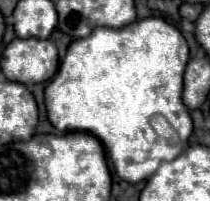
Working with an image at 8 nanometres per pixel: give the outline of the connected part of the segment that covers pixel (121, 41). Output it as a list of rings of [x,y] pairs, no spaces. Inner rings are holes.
[[[148,17],[134,21],[124,29],[94,29],[92,35],[72,41],[68,53],[60,65],[56,77],[46,85],[46,111],[50,123],[66,131],[86,131],[98,137],[110,155],[116,173],[128,181],[138,183],[148,179],[162,161],[172,161],[182,153],[184,143],[192,133],[192,119],[182,103],[182,77],[184,65],[188,63],[188,45],[182,33],[160,17]],[[162,115],[176,129],[180,143],[170,145],[152,127],[152,117]]]

